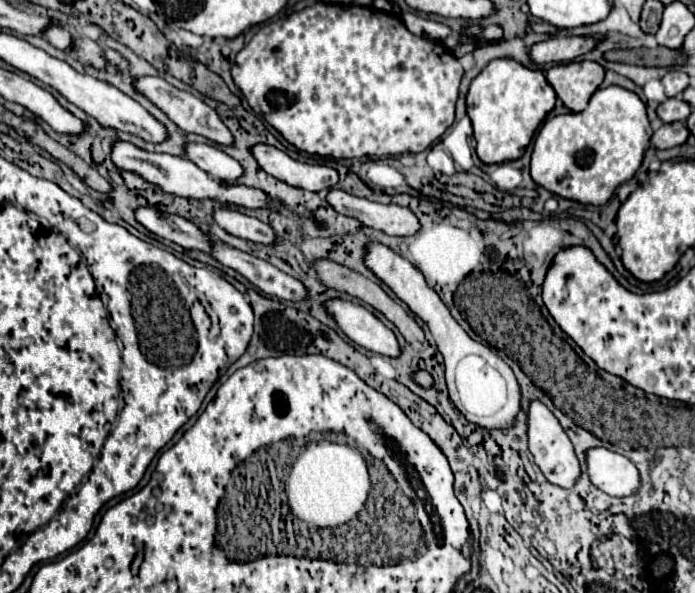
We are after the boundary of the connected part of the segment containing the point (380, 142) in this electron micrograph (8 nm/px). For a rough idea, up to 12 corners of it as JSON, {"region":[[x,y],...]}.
{"region":[[324,4],[232,66],[320,158],[424,152],[462,74],[400,16]]}

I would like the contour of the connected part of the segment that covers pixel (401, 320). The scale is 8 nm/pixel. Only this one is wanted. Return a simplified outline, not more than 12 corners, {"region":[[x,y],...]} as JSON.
{"region":[[328,258],[312,270],[326,288],[382,312],[408,342],[424,332],[376,282]]}

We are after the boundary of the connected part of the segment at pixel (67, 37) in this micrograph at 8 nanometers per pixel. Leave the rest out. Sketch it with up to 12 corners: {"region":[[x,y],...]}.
{"region":[[52,22],[46,38],[52,46],[70,52],[72,32]]}

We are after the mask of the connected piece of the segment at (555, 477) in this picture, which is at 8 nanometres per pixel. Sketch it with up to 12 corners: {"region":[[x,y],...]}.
{"region":[[538,400],[528,444],[542,474],[560,488],[578,482],[580,462],[556,416]]}

